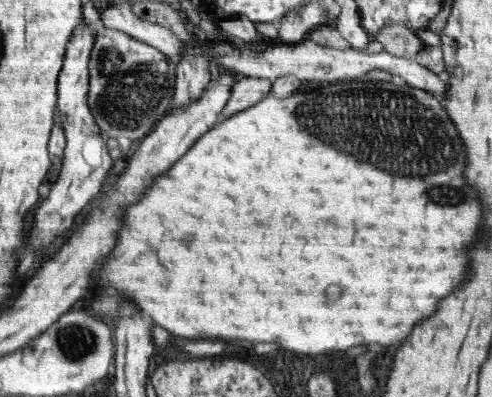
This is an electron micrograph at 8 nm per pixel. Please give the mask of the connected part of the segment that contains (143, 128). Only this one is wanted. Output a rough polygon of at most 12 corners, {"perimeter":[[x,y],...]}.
{"perimeter":[[94,27],[88,94],[104,136],[140,139],[169,113],[174,63]]}

